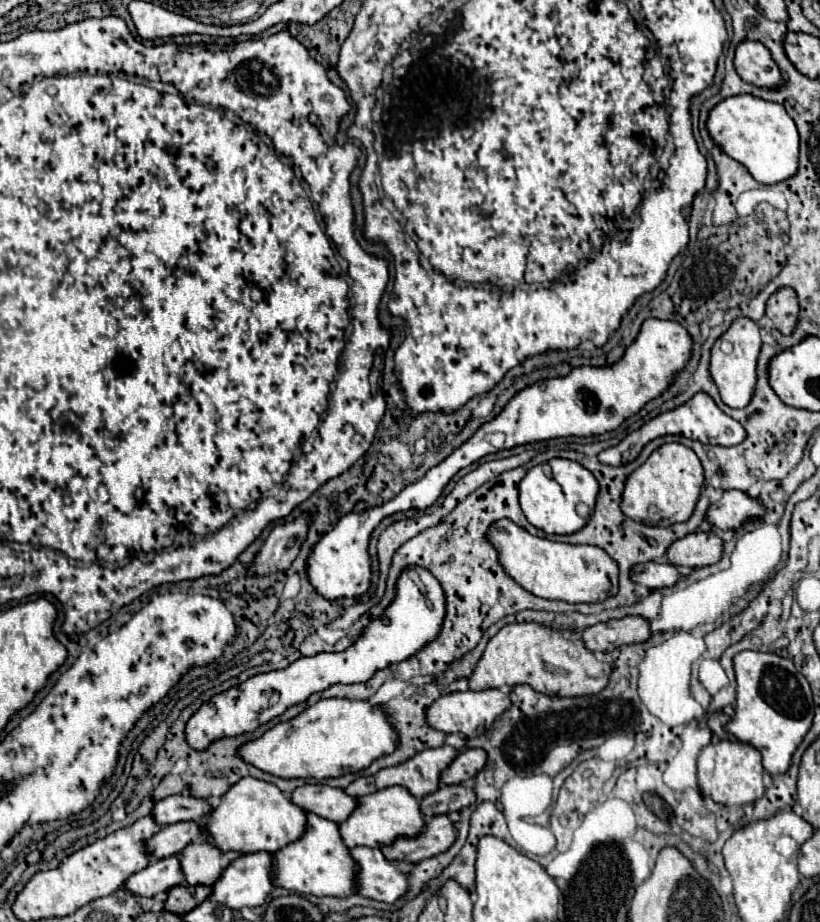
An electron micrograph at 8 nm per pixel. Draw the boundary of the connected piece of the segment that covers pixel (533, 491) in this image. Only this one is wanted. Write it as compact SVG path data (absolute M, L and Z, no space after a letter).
M554 458L548 462L548 466L552 470L552 478L544 474L542 466L534 466L520 482L520 508L526 520L532 526L544 530L546 534L574 534L588 524L586 518L578 516L576 506L578 504L586 504L590 508L596 506L598 480L590 474L590 470L572 460Z

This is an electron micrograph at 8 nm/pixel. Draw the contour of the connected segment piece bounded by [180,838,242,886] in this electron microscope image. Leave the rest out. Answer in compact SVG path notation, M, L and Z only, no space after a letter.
M202 838L202 842L192 842L186 850L182 850L182 872L186 882L192 886L212 886L222 876L226 866L240 856L240 852L224 852L216 848L212 840Z

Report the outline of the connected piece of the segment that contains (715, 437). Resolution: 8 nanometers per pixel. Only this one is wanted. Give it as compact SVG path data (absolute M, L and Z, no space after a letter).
M698 392L690 402L678 406L676 410L670 410L666 414L660 414L658 418L650 420L648 424L644 424L640 430L628 434L618 446L612 446L604 452L598 454L598 460L602 464L608 464L608 466L622 466L622 464L628 464L632 462L640 452L642 448L652 442L654 438L660 438L660 436L666 436L666 434L678 434L678 436L686 436L690 440L698 440L702 444L710 444L710 446L736 446L740 444L744 438L746 438L746 430L740 422L736 422L734 418L730 418L728 414L724 414L716 402L704 394L704 392Z

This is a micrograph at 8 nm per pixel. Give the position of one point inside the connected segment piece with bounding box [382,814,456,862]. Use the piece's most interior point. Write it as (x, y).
(439, 835)

